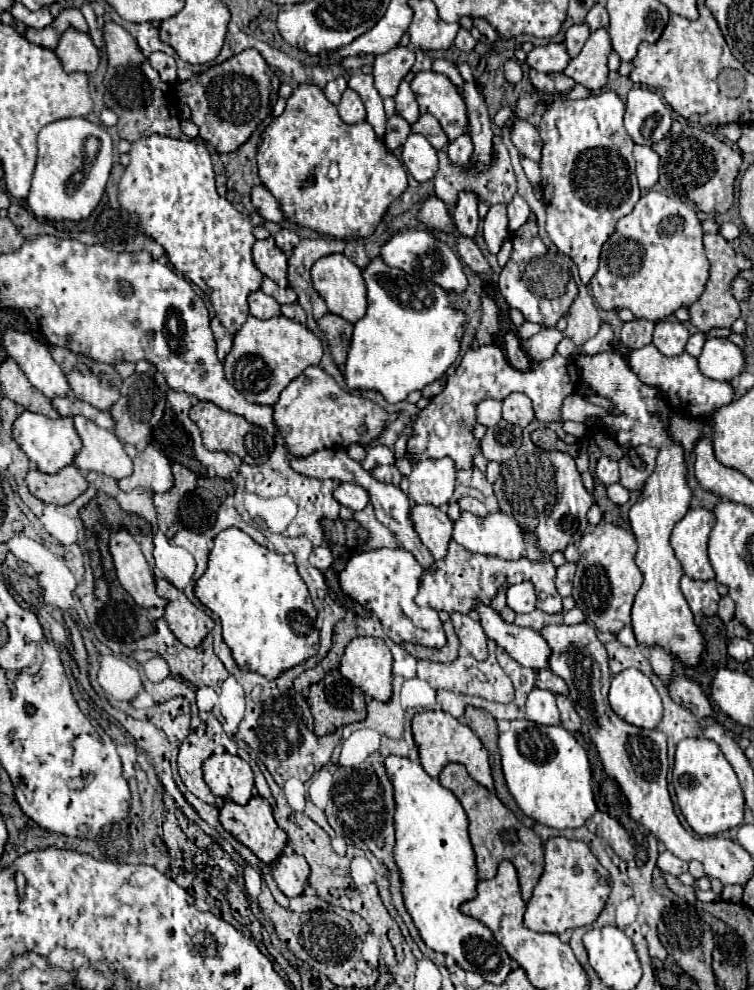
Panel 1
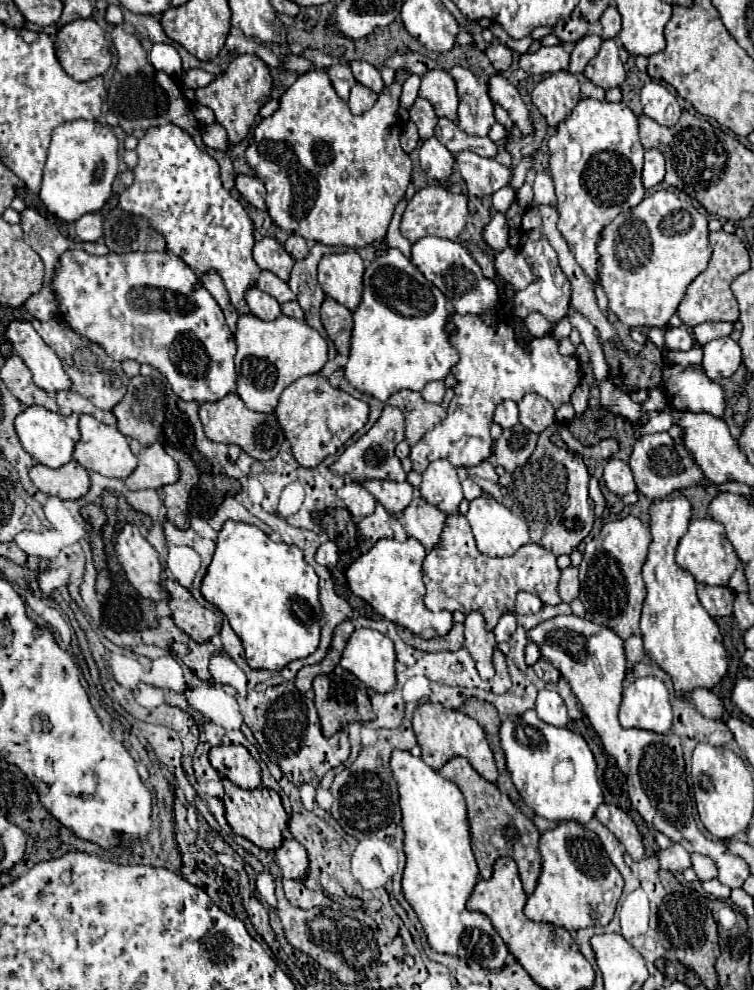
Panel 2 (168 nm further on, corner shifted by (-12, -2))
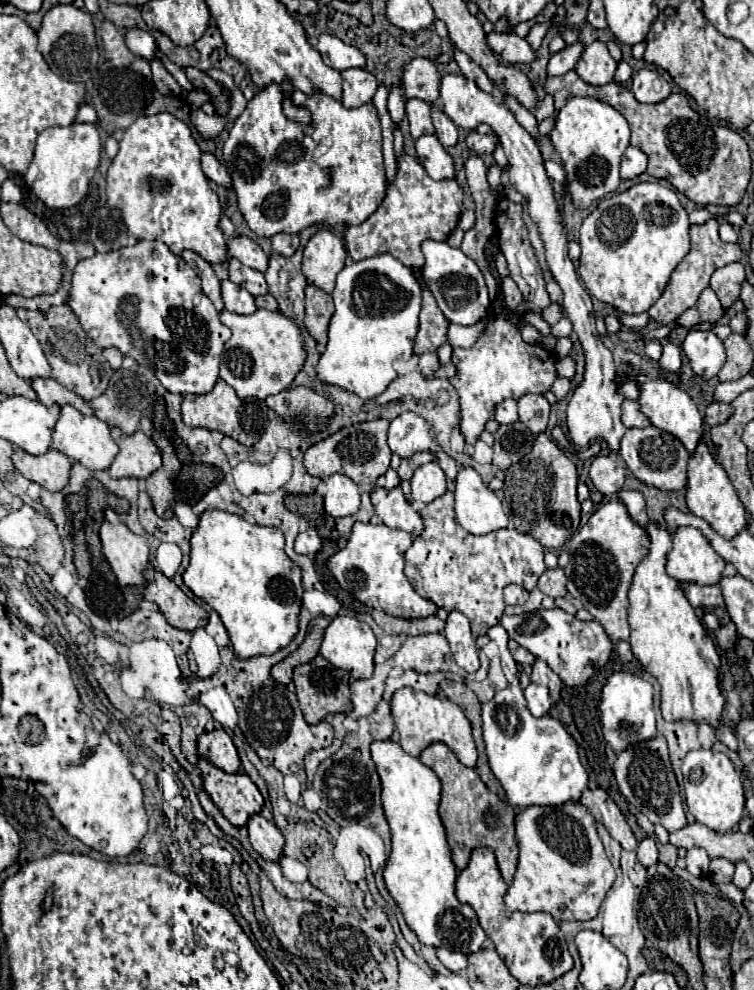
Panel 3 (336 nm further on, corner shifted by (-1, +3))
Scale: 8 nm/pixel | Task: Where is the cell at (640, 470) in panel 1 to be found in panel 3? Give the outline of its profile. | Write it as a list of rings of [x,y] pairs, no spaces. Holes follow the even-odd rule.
[[[652,425],[644,429],[628,429],[620,443],[620,457],[624,459],[628,471],[646,485],[654,485],[666,491],[676,491],[686,487],[686,481],[688,481],[686,465],[688,465],[690,453],[674,435],[668,435]]]

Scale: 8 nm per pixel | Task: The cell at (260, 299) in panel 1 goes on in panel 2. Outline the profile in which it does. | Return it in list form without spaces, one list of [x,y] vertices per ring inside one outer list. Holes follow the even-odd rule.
[[[251,288],[247,292],[247,304],[251,308],[251,314],[257,314],[257,318],[261,320],[275,320],[283,314],[281,304],[273,296],[261,292],[259,288]]]

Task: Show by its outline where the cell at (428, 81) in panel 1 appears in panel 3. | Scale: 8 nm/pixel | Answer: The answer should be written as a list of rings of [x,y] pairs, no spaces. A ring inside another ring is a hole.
[[[414,59],[404,67],[402,89],[408,99],[416,97],[426,103],[434,103],[438,99],[438,87],[440,87],[440,73],[432,61]]]

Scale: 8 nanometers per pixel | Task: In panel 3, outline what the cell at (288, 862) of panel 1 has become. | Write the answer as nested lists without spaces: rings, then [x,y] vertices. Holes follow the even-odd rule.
[[[256,813],[246,823],[252,847],[266,859],[278,861],[284,849],[284,837],[274,823],[270,823],[262,813]]]

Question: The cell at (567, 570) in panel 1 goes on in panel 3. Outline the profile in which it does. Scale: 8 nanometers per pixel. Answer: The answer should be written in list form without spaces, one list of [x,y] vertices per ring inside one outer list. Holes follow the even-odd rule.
[[[556,567],[556,569],[550,569],[550,571],[544,571],[538,579],[538,589],[556,599],[556,597],[564,597],[568,591],[566,591],[566,575],[564,575],[564,569]]]

